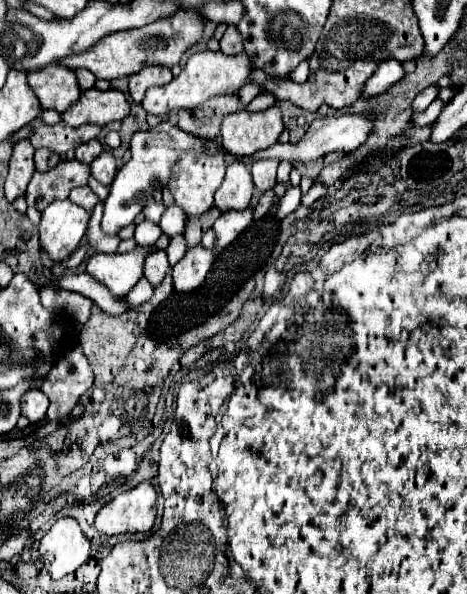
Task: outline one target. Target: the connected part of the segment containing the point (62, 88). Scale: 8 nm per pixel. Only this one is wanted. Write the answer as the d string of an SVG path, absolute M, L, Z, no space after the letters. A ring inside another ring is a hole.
M49 65L49 69L29 73L27 79L43 109L65 113L81 95L75 71L63 65Z

